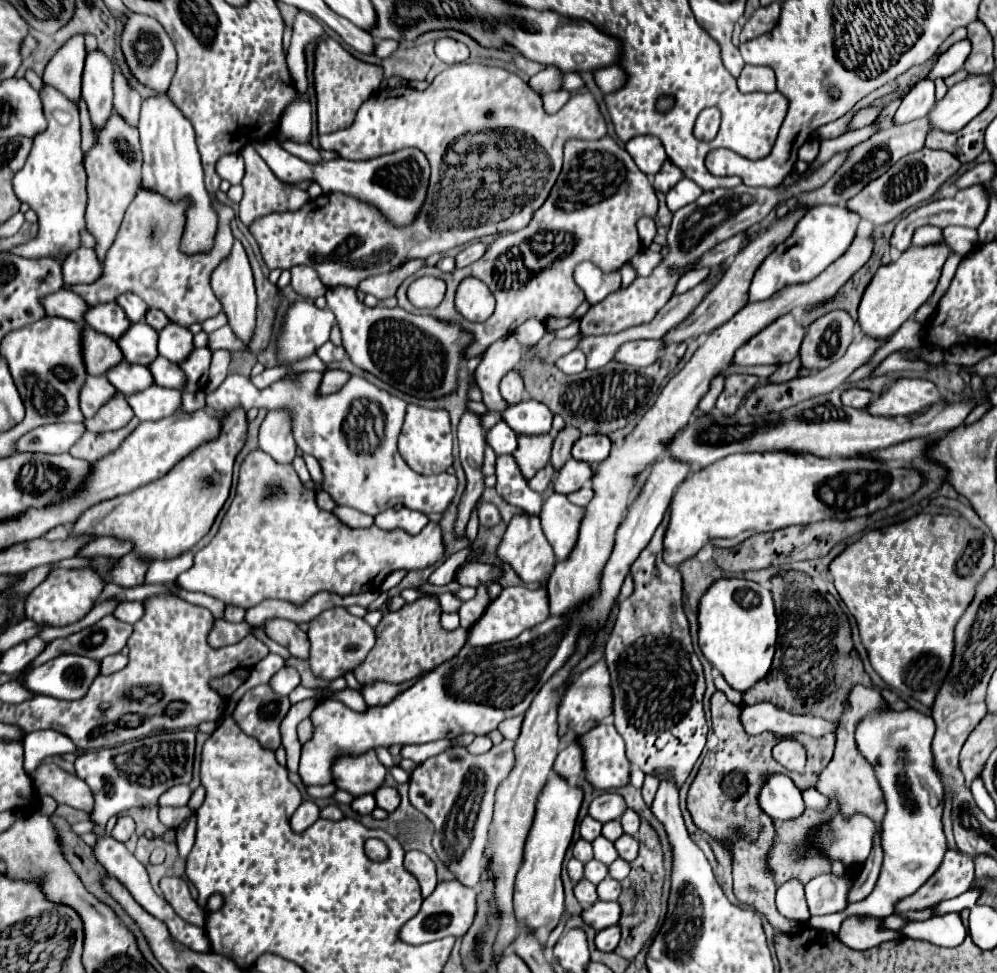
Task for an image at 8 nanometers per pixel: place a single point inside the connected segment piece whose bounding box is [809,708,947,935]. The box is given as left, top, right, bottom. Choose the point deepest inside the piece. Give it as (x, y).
(899, 743)

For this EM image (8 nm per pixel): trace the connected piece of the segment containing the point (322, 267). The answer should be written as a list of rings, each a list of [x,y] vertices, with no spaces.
[[[467,62],[453,64],[437,74],[423,92],[409,86],[377,92],[361,104],[349,128],[319,136],[319,144],[325,150],[339,152],[345,160],[371,160],[407,146],[425,152],[433,168],[433,186],[429,186],[427,200],[421,208],[421,216],[417,216],[415,228],[393,228],[375,208],[369,208],[355,198],[337,192],[324,194],[325,202],[309,202],[307,208],[291,214],[269,214],[249,226],[261,248],[265,264],[269,270],[289,270],[291,266],[305,264],[317,270],[327,288],[357,288],[367,276],[389,272],[405,260],[427,258],[483,236],[499,236],[525,228],[531,222],[533,212],[543,206],[561,172],[565,142],[571,138],[601,140],[607,134],[607,124],[591,92],[573,94],[557,114],[547,114],[541,102],[541,96],[519,76],[503,68]]]

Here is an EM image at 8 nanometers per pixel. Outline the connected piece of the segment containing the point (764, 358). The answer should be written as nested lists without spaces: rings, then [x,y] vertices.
[[[785,314],[761,330],[757,336],[753,336],[749,344],[741,346],[735,354],[735,364],[785,364],[797,356],[803,334],[805,330],[801,322],[797,322],[793,314]]]

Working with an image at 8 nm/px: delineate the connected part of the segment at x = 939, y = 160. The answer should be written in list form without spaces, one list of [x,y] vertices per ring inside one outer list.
[[[923,148],[919,152],[903,156],[885,174],[881,174],[873,182],[869,182],[857,196],[853,196],[847,202],[847,208],[851,212],[857,212],[861,218],[869,220],[873,226],[887,224],[893,218],[901,216],[905,210],[929,200],[939,190],[939,186],[945,184],[959,168],[961,168],[961,162],[953,154],[949,154],[945,150]]]

